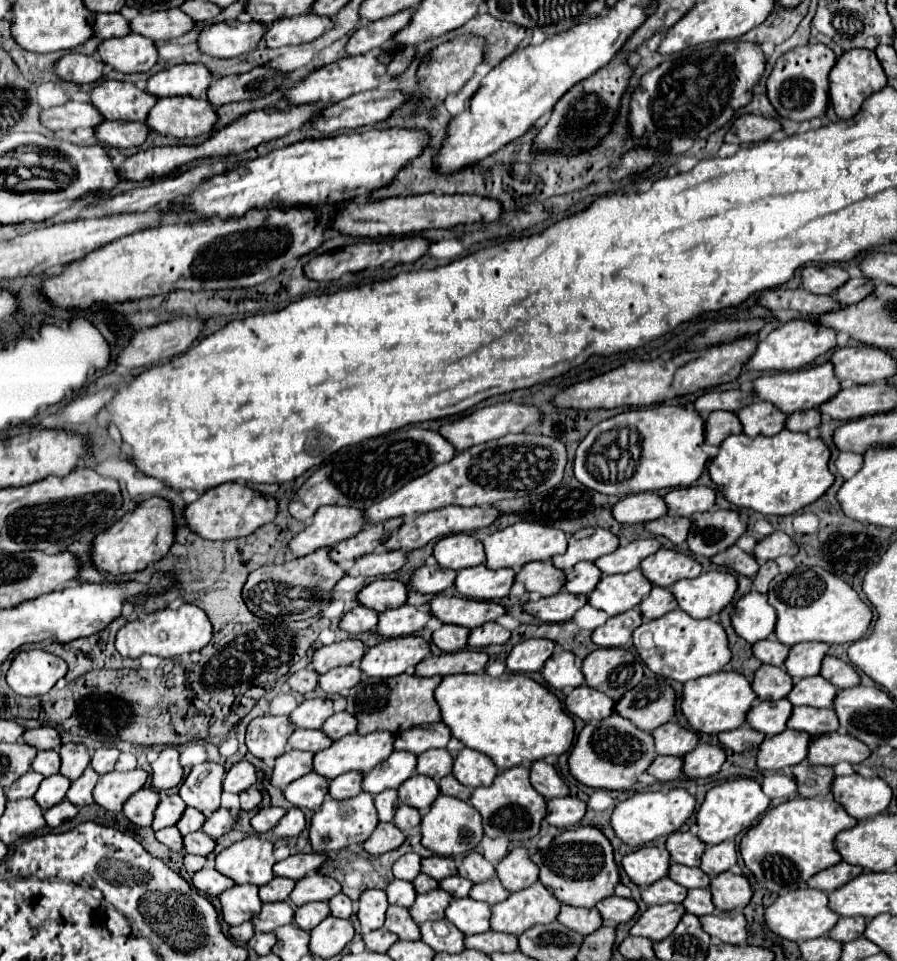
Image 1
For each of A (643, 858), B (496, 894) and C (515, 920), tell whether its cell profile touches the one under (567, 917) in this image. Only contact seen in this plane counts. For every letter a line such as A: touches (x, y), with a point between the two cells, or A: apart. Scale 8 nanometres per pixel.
A: apart
B: apart
C: touches (557, 911)

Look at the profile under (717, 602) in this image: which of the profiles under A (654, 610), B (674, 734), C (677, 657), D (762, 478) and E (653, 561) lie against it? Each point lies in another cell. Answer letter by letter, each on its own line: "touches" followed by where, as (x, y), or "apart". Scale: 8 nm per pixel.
A: touches (674, 598)
B: apart
C: touches (695, 617)
D: apart
E: touches (686, 578)

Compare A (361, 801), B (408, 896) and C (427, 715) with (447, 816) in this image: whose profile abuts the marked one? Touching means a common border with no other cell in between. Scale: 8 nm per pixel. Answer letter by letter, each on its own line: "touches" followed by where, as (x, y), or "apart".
A: apart
B: apart
C: apart

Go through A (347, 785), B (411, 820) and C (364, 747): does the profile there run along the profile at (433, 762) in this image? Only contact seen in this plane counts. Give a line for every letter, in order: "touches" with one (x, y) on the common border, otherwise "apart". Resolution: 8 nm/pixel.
A: apart
B: apart
C: apart

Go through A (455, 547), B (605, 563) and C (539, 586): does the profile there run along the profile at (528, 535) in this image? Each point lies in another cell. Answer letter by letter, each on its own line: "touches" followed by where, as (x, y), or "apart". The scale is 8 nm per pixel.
A: touches (484, 552)
B: apart
C: touches (533, 561)

